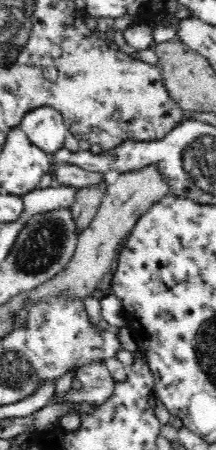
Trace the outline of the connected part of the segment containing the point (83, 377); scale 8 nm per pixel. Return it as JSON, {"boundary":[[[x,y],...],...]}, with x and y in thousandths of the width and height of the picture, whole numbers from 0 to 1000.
{"boundary":[[[481,802],[417,804],[417,809],[375,816],[352,836],[380,853],[366,869],[329,862],[301,880],[241,884],[222,900],[310,893],[481,898],[537,862],[542,847],[519,838],[519,831],[491,827]]]}

